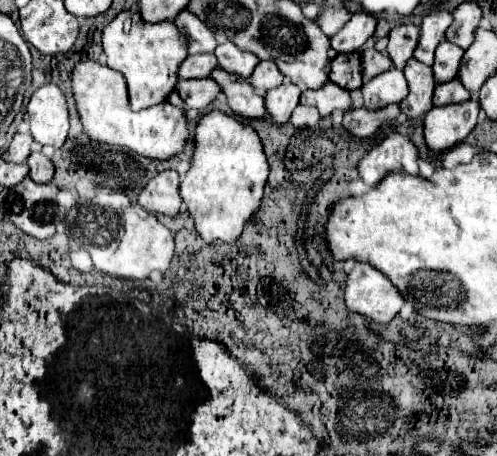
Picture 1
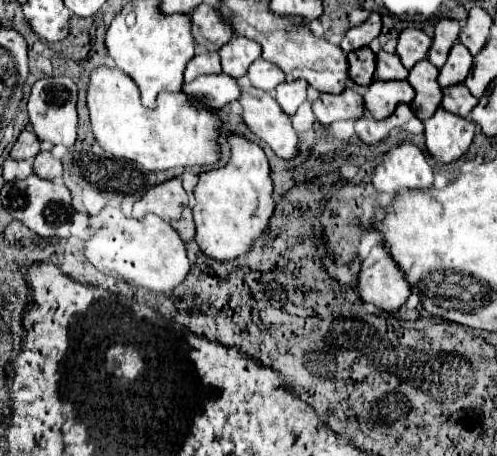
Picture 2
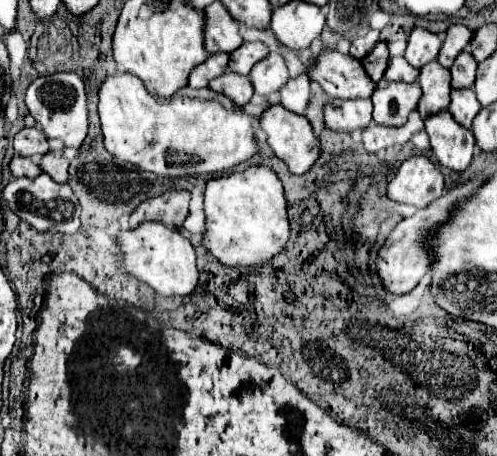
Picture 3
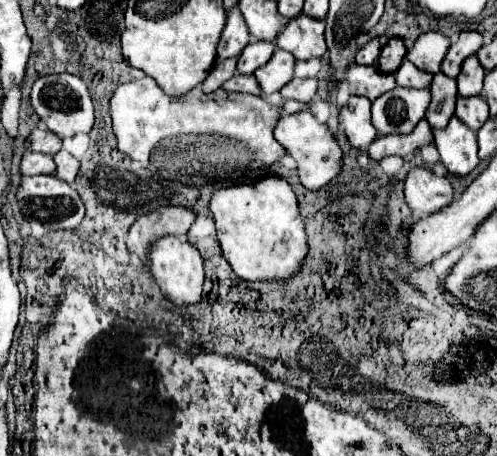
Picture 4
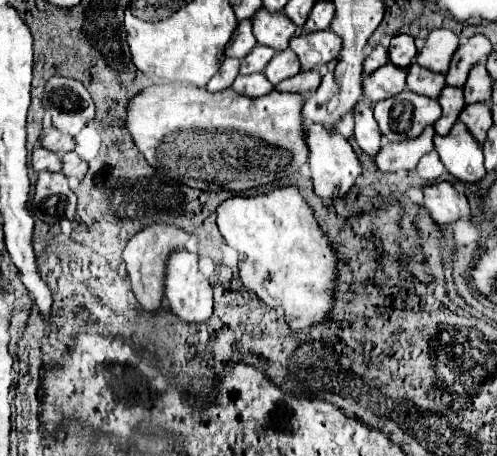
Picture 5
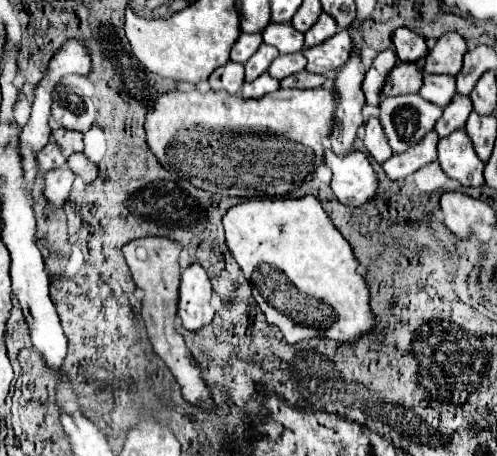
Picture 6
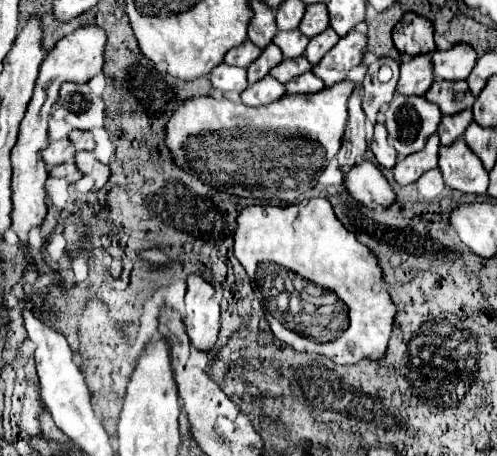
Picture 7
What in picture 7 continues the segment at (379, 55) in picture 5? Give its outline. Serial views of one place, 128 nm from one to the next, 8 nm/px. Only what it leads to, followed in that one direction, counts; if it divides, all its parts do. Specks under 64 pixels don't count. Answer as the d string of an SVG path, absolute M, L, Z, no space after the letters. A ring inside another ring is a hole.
M376 60L372 66L368 66L368 74L362 82L364 88L364 98L362 98L362 108L366 118L376 124L380 110L392 102L396 94L396 82L398 82L398 64L394 60ZM382 66L390 66L392 78L388 82L378 80L378 72Z

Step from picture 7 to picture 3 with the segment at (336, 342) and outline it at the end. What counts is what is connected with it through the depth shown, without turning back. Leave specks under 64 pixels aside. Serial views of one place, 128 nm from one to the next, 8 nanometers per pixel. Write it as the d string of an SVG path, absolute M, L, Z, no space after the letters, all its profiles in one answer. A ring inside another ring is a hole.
M250 166L244 172L208 180L204 212L204 248L210 250L220 260L220 264L228 268L250 268L264 264L266 260L272 260L276 254L280 254L290 238L284 186L280 178L272 170L264 170L264 166Z

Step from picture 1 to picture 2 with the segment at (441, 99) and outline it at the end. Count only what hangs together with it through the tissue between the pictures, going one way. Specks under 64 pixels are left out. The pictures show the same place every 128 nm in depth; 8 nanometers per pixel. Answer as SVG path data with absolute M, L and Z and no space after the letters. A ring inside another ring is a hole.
M464 84L444 88L444 98L442 98L442 108L444 110L466 118L476 104L478 104L478 100L470 94L470 90Z

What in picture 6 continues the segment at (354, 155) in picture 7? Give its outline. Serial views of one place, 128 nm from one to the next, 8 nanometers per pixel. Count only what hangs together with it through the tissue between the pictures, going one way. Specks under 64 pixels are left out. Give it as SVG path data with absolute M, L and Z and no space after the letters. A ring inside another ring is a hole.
M352 52L352 58L340 72L336 74L334 88L340 94L340 106L336 110L336 128L332 128L330 146L332 152L338 156L346 156L352 152L352 144L356 140L358 128L364 124L362 120L362 106L364 106L364 94L362 94L362 80L364 80L364 66L356 52Z

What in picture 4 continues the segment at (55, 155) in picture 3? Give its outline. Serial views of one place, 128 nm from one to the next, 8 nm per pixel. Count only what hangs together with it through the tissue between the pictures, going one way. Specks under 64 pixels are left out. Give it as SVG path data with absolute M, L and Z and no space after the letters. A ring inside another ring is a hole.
M36 128L26 140L26 148L42 154L56 154L62 148L62 140L46 128ZM60 150L54 156L54 160L56 160L56 166L58 166L58 176L64 178L68 184L74 184L78 170L80 170L80 162L72 154L68 154L66 150Z

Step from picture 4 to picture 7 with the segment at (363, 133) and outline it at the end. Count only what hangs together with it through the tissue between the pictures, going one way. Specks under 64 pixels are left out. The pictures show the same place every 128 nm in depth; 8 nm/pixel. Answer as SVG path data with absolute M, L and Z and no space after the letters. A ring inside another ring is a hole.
M376 124L374 126L374 138L370 142L370 148L378 160L380 166L384 168L394 168L398 152L388 144L388 132L384 128L384 124Z

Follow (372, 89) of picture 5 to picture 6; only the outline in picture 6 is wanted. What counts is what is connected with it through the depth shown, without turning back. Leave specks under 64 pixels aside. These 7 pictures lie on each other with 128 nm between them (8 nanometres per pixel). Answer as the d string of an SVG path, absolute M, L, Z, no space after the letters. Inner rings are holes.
M398 62L384 84L384 96L400 96L400 94L418 92L422 86L422 76L424 72L418 64Z

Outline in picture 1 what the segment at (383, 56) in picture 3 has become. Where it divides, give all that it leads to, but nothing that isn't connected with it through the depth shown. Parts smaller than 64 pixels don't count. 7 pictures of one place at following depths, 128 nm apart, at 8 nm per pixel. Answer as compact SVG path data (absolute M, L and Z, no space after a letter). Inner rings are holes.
M360 52L338 54L332 60L330 80L348 90L362 88L362 56L360 56Z

